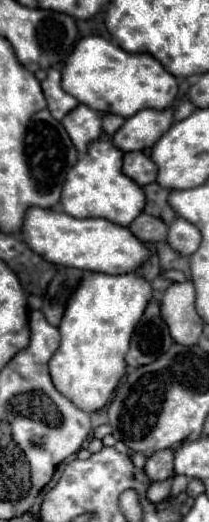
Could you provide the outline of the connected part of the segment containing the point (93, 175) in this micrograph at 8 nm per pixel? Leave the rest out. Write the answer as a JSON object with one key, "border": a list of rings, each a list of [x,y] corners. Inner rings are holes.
{"border":[[[109,139],[91,141],[87,153],[67,173],[61,191],[61,207],[71,217],[103,217],[115,225],[127,227],[145,207],[145,195],[135,181],[123,177],[121,171],[123,151],[117,149]]]}

